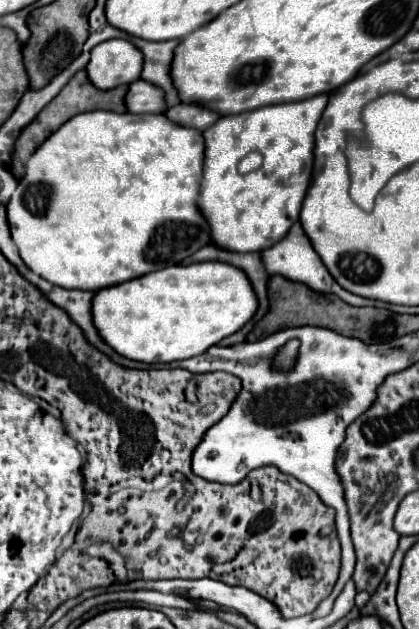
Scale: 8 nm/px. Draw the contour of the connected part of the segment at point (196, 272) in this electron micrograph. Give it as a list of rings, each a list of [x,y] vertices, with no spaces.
[[[192,263],[152,271],[138,279],[100,289],[92,297],[92,323],[118,355],[142,363],[172,363],[216,345],[244,327],[256,313],[256,295],[228,263]]]

